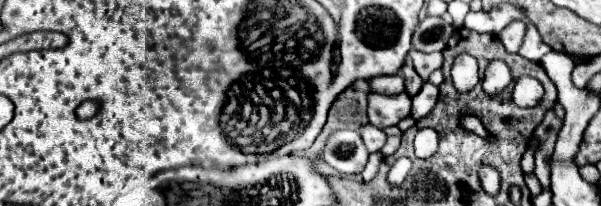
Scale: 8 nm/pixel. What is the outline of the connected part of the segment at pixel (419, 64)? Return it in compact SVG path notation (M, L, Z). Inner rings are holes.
M410 50L410 60L414 62L414 70L418 72L418 76L426 82L430 72L442 66L442 52L418 52L418 50Z

